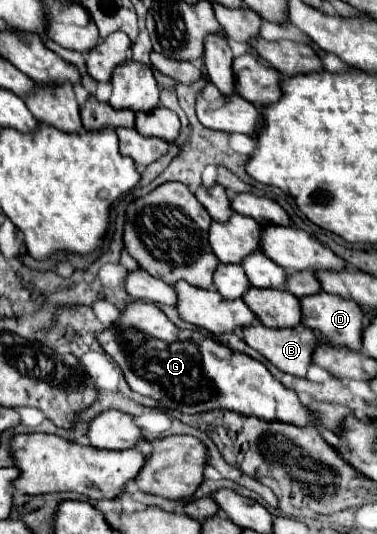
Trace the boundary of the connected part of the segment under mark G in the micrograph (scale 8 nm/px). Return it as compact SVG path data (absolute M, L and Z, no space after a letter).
M128 303L120 319L96 333L96 339L122 369L130 389L160 401L168 411L192 415L210 409L230 409L264 421L294 425L310 425L316 421L316 417L298 401L298 395L276 381L264 363L246 353L232 351L200 331L178 329L152 303Z

